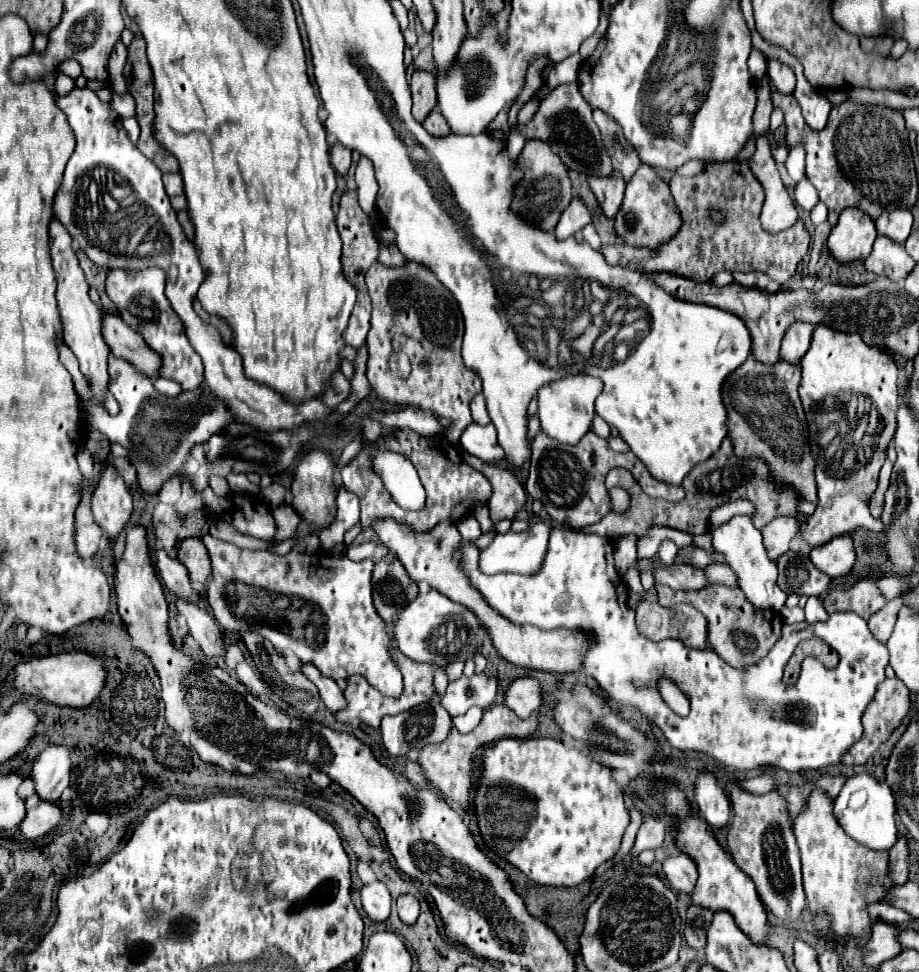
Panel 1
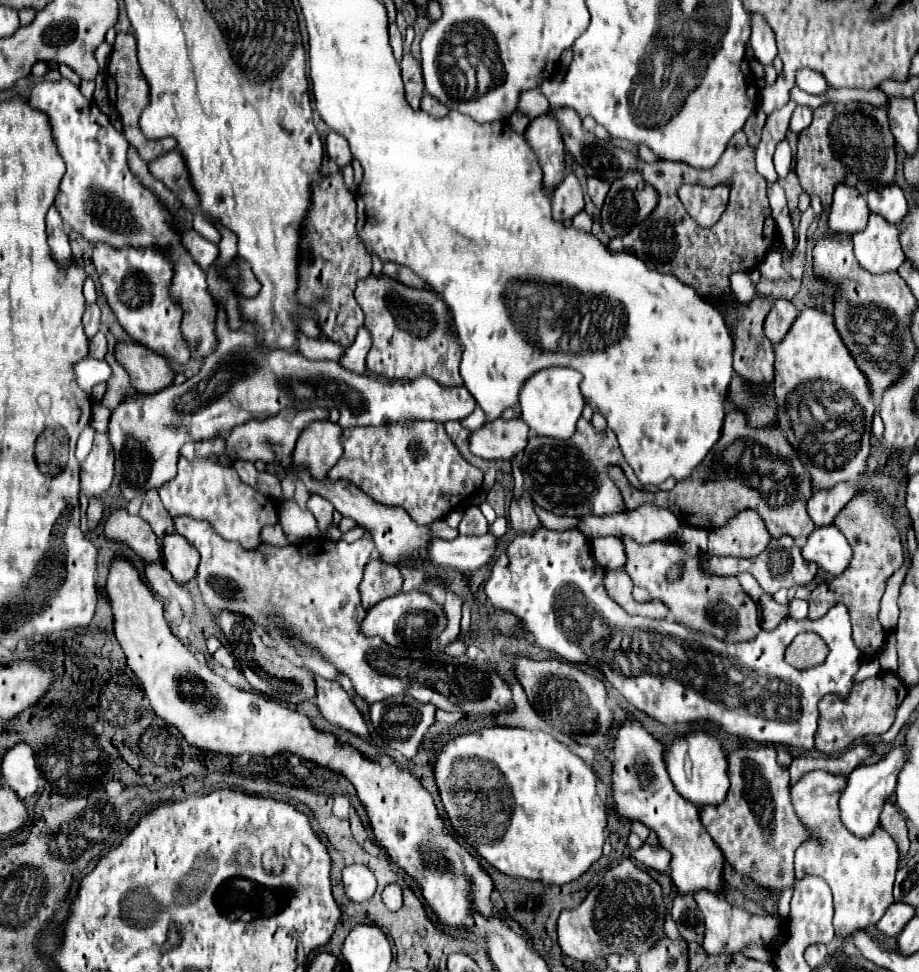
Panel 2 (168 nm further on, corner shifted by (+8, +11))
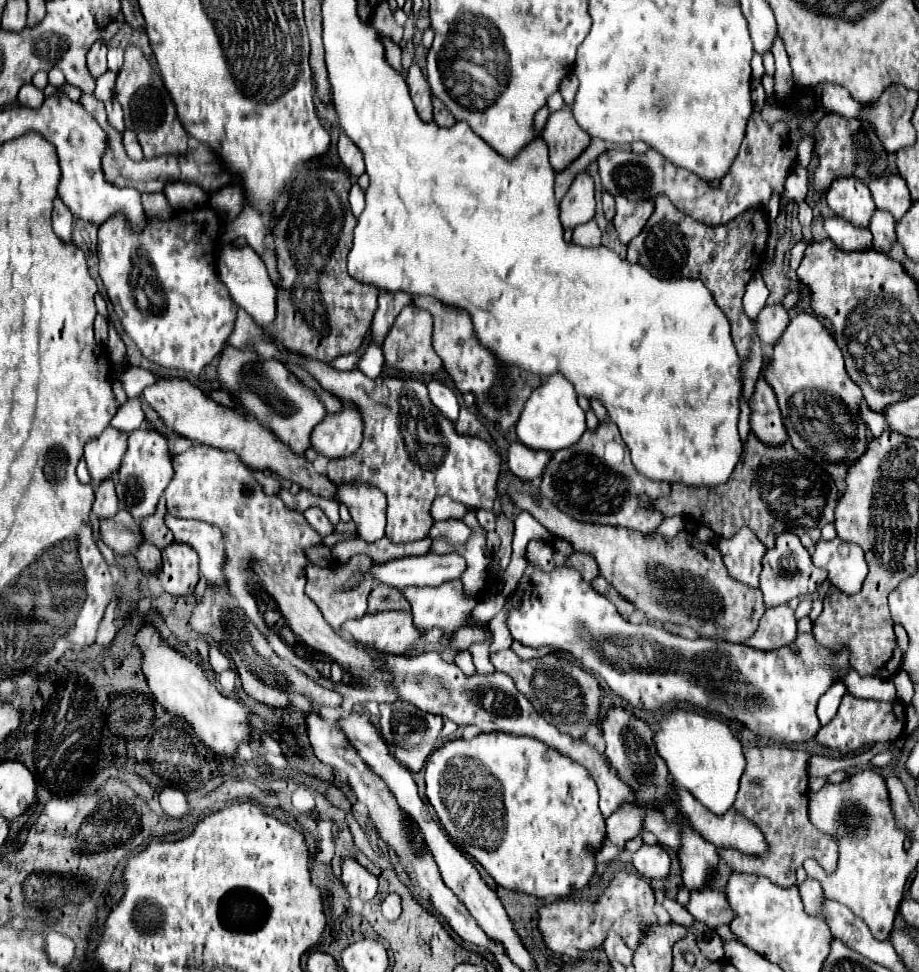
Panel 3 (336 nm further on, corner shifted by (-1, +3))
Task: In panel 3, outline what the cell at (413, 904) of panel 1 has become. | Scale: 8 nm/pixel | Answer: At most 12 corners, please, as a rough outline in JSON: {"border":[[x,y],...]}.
{"border":[[388,894],[382,912],[388,920],[396,920],[402,912],[398,894]]}

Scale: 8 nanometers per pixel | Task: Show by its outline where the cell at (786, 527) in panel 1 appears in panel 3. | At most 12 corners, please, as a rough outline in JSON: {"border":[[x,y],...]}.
{"border":[[750,528],[718,538],[732,578],[758,586],[766,546]]}

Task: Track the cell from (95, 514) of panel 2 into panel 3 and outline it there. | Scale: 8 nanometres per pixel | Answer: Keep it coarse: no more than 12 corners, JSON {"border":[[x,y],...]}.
{"border":[[114,480],[96,490],[94,514],[110,518],[118,512]]}

